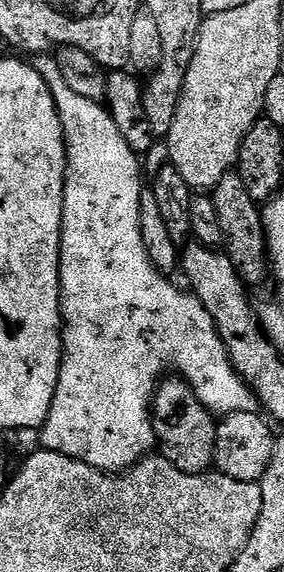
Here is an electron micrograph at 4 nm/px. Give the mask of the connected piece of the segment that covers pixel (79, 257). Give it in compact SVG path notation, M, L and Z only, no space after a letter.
M42 53L33 60L40 77L49 85L51 93L56 97L56 109L60 113L60 121L64 129L64 141L66 142L66 184L64 185L64 209L62 210L62 248L60 249L60 285L62 286L62 364L60 365L60 377L56 385L56 393L52 401L52 409L48 413L46 422L41 428L41 446L48 451L62 453L64 457L72 457L84 465L95 467L97 471L107 473L121 473L129 471L140 460L147 458L155 450L154 421L152 418L152 404L154 393L160 380L167 373L177 373L186 380L186 384L196 393L198 400L210 410L215 417L225 417L244 413L245 411L258 411L260 403L250 386L243 381L236 368L232 365L230 355L226 352L224 341L204 305L189 290L177 287L167 276L152 265L152 261L146 252L146 246L142 240L142 234L138 231L138 201L144 190L142 184L142 167L139 156L134 154L128 141L120 137L120 129L116 129L116 121L112 121L109 112L96 101L88 101L88 97L80 97L73 89L64 85L64 76L58 68L58 60L53 54Z

